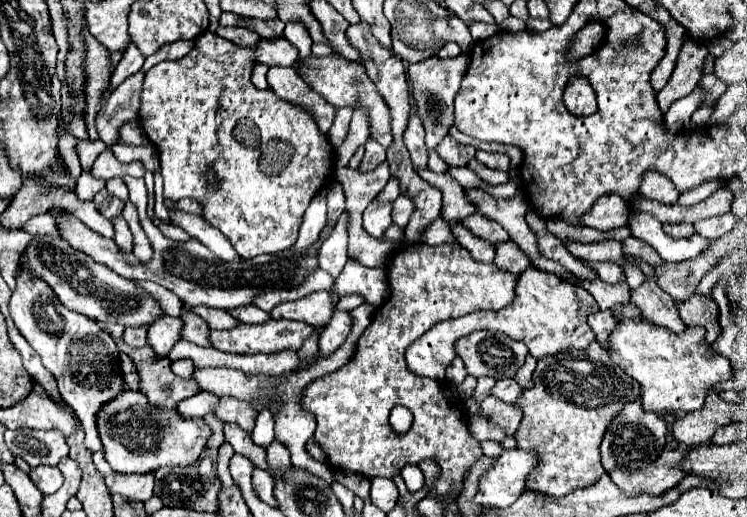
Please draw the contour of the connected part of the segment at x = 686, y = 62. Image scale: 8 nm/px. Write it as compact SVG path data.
M696 40L684 42L668 84L656 94L656 100L662 112L668 112L674 100L688 96L698 86L706 56L708 56L708 48L702 42L696 42Z

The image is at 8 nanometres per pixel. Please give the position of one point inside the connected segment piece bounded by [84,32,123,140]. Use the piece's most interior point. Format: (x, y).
(98, 69)

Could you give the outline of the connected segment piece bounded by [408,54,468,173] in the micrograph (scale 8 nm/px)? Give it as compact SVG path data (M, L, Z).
M460 54L452 60L440 60L438 56L432 56L428 60L408 66L408 78L412 82L414 104L416 104L420 120L426 128L426 146L428 146L429 152L428 168L436 173L446 173L449 169L448 164L438 156L437 152L434 152L434 148L438 142L444 140L444 136L448 134L448 130L454 124L454 96L460 88L466 68L468 68L466 58L468 58L468 54Z

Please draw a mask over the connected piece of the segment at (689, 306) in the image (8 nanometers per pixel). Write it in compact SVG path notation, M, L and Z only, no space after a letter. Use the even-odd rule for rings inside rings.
M694 294L690 300L684 300L678 304L678 312L684 324L698 324L706 328L706 342L712 344L718 334L720 334L720 324L718 324L718 306L714 300Z

